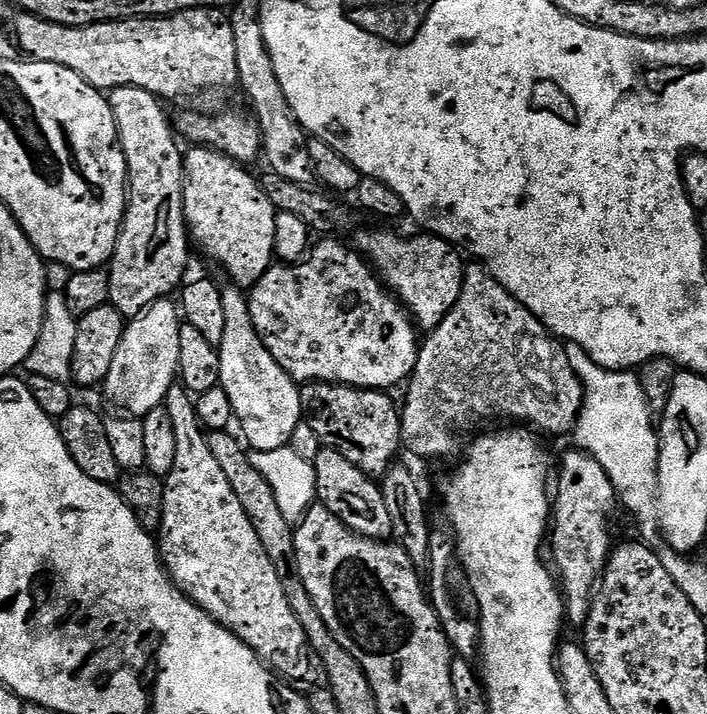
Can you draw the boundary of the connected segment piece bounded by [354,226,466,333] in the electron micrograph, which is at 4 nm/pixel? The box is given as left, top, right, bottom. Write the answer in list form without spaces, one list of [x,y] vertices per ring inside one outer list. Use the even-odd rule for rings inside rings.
[[[376,227],[380,228],[355,233],[355,251],[367,259],[384,287],[407,308],[417,329],[432,332],[440,325],[442,318],[454,310],[454,302],[458,302],[458,294],[462,294],[465,257],[441,236],[399,236],[396,232],[387,232],[384,229],[387,227]]]

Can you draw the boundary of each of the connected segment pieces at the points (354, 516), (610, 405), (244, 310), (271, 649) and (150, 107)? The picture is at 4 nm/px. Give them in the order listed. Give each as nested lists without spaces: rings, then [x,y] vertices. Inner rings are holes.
[[[321,447],[315,460],[316,466],[316,499],[323,504],[330,514],[334,514],[347,528],[371,540],[392,540],[390,514],[386,511],[386,502],[382,498],[379,483],[367,476],[354,462],[342,458],[338,450]]]
[[[565,343],[564,349],[574,374],[584,383],[584,409],[574,429],[575,447],[581,452],[589,452],[600,463],[616,487],[619,503],[644,520],[640,524],[643,543],[659,545],[662,533],[656,503],[660,487],[660,437],[654,420],[652,424],[654,413],[644,397],[640,377],[628,370],[600,368],[598,362],[577,344]]]
[[[235,286],[225,287],[222,291],[222,307],[226,327],[222,333],[222,342],[218,345],[220,387],[226,390],[226,398],[230,398],[235,423],[240,423],[245,436],[243,439],[251,451],[287,448],[304,415],[300,388],[290,378],[290,374],[286,374],[286,370],[274,362],[262,338],[258,338],[258,330],[254,330],[254,318],[250,318],[247,295]]]
[[[177,382],[170,386],[168,396],[164,399],[163,407],[168,409],[170,419],[172,419],[174,438],[178,445],[178,450],[174,453],[174,466],[164,480],[164,509],[162,510],[162,522],[160,523],[158,533],[158,551],[160,561],[164,564],[164,571],[167,572],[173,584],[175,584],[189,600],[193,600],[206,615],[214,618],[222,627],[234,633],[237,640],[241,640],[258,659],[263,660],[265,665],[267,665],[283,683],[295,688],[296,691],[301,694],[307,694],[320,688],[324,674],[322,662],[314,654],[314,650],[306,638],[306,630],[302,630],[302,622],[298,622],[298,618],[294,618],[294,610],[290,610],[290,602],[286,602],[286,594],[282,590],[282,582],[278,578],[278,570],[274,570],[274,562],[270,562],[270,558],[266,554],[262,542],[258,542],[258,534],[254,534],[254,526],[250,526],[250,518],[246,518],[246,510],[242,510],[242,502],[238,502],[238,494],[234,494],[234,489],[230,486],[230,482],[226,478],[226,473],[222,470],[222,466],[218,466],[218,461],[215,460],[214,453],[210,451],[206,429],[204,425],[200,423],[200,419],[196,413],[195,399],[193,399],[183,384]]]
[[[114,88],[110,92],[110,103],[116,119],[116,135],[124,149],[128,167],[128,208],[124,212],[124,225],[120,228],[116,252],[107,269],[110,303],[125,318],[135,318],[155,300],[171,297],[185,279],[184,267],[188,264],[190,237],[184,222],[184,157],[182,148],[176,145],[178,136],[173,121],[170,116],[168,120],[164,113],[165,105],[152,93],[144,88]]]

